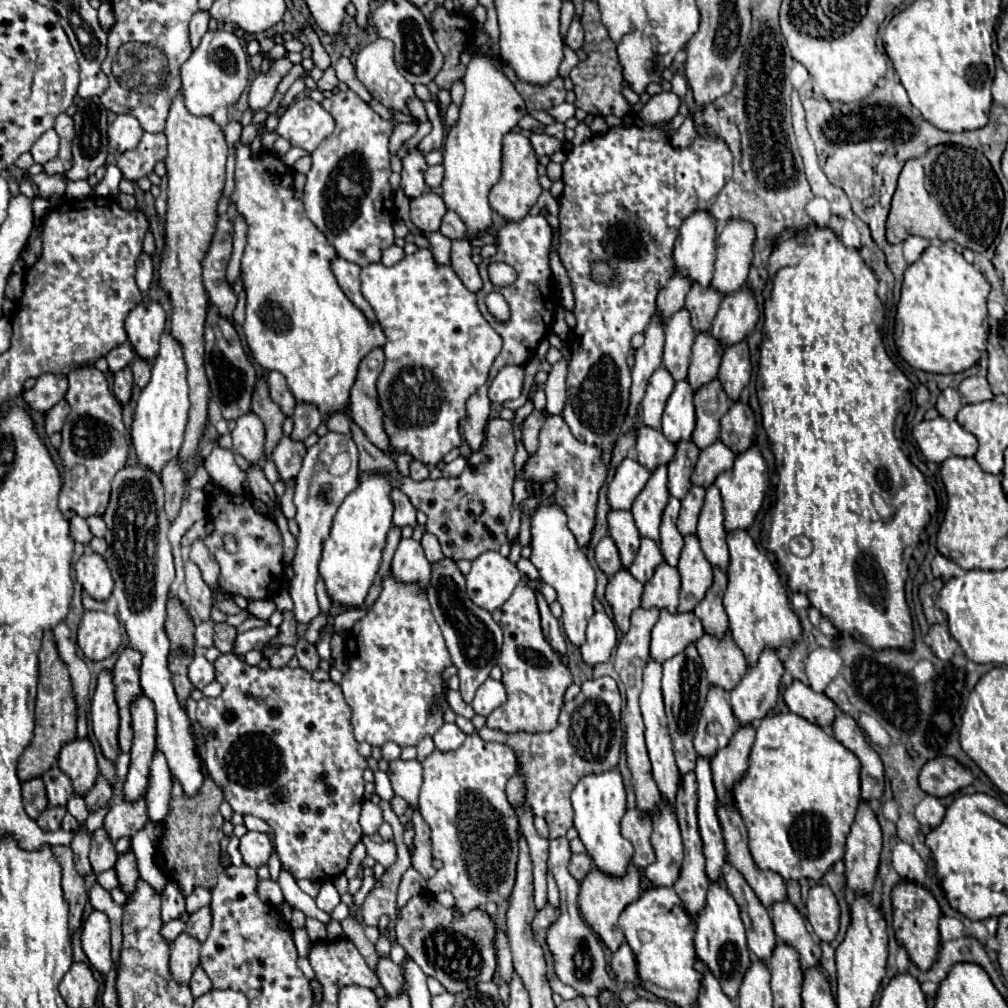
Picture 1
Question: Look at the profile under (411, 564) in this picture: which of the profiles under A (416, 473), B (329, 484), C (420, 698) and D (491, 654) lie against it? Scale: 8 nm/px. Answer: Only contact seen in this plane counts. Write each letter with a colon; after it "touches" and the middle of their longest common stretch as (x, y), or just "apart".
A: apart
B: apart
C: touches (407, 583)
D: touches (430, 577)

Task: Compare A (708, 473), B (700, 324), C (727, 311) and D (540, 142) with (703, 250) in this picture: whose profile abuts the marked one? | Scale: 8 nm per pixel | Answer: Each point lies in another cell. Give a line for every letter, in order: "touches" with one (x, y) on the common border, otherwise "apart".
A: apart
B: touches (699, 284)
C: apart
D: apart

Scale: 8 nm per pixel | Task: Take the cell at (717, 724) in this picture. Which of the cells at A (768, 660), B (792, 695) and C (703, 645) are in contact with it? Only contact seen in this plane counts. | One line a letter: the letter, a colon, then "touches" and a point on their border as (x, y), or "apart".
A: touches (731, 710)
B: apart
C: touches (720, 688)

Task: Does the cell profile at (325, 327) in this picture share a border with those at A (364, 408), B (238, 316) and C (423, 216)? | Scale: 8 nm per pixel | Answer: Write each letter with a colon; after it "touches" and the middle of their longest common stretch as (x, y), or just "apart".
A: touches (356, 372)
B: touches (245, 307)
C: apart

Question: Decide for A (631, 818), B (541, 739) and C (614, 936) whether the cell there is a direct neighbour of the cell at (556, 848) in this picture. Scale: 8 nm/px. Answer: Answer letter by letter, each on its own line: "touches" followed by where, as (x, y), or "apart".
A: apart
B: touches (556, 837)
C: touches (582, 917)

